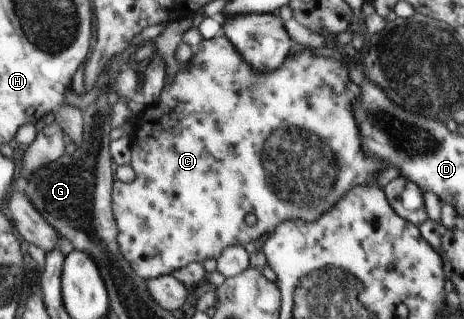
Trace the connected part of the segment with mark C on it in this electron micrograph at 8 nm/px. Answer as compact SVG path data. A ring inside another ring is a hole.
M219 33L213 38L200 40L187 65L180 67L169 83L163 84L154 104L143 104L142 110L134 115L131 124L129 165L134 171L134 179L128 183L115 180L111 193L111 210L117 226L119 250L132 266L132 270L141 279L146 280L160 275L170 275L172 271L184 268L190 263L201 264L207 258L216 260L229 246L243 247L244 244L255 240L259 243L284 221L314 222L324 212L327 213L327 210L331 209L351 188L374 184L382 164L376 158L364 156L360 148L360 134L350 106L352 100L346 96L348 81L348 72L338 60L334 60L334 57L315 56L306 47L299 52L286 55L278 68L259 73L240 56L239 51L232 46L224 34ZM248 212L256 216L256 223L253 226L247 226L244 222L244 216Z

